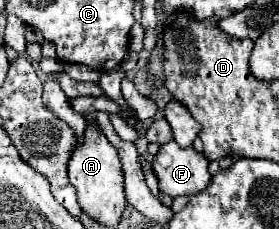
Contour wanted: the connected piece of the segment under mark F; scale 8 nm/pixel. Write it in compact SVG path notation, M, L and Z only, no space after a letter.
M175 141L161 145L151 161L159 189L169 197L201 193L211 181L207 165L209 161L203 153L193 147L183 149Z

